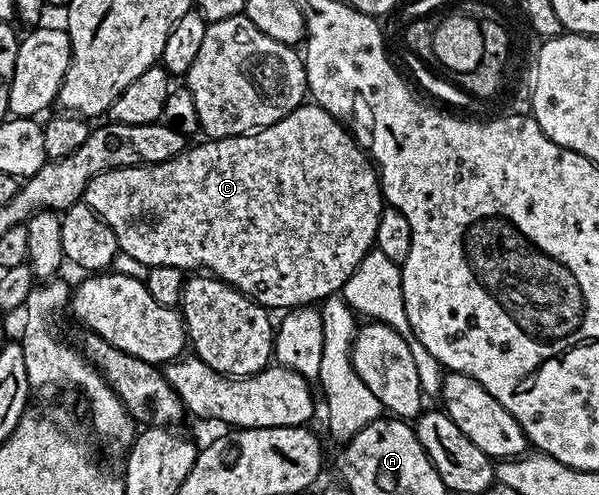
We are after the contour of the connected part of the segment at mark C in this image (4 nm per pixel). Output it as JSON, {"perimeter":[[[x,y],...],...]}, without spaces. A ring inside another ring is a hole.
{"perimeter":[[[305,102],[278,122],[250,132],[247,136],[227,136],[221,140],[208,138],[203,142],[205,144],[196,144],[193,148],[192,145],[185,147],[183,152],[161,164],[111,168],[106,170],[106,174],[98,174],[98,178],[94,178],[86,186],[83,203],[89,204],[108,223],[110,230],[114,230],[120,252],[130,258],[138,258],[138,262],[147,264],[149,269],[168,266],[183,270],[203,270],[217,280],[224,280],[233,288],[240,289],[244,295],[252,297],[257,304],[269,310],[303,308],[337,295],[364,256],[374,248],[378,218],[386,207],[384,194],[380,191],[379,171],[351,131],[341,121],[334,119],[325,108],[319,108],[315,102]]]}

